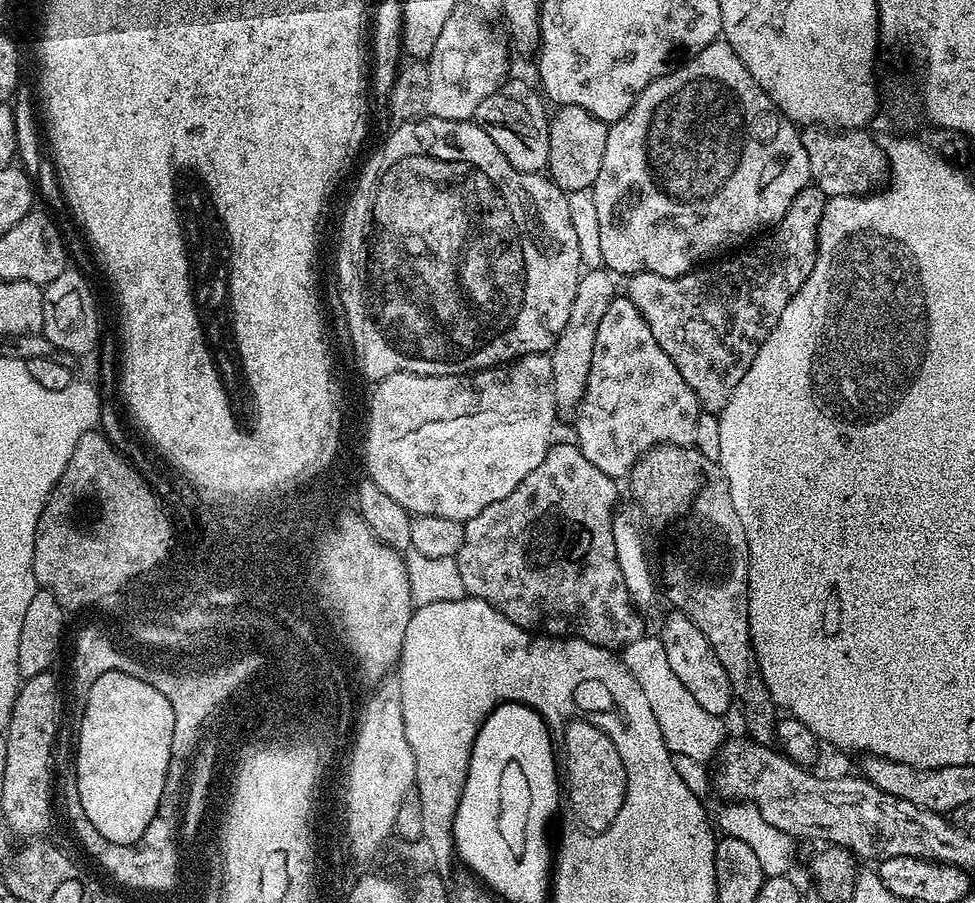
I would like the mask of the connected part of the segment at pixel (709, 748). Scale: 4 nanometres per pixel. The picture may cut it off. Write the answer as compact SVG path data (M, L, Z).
M646 634L638 638L638 642L630 642L622 649L622 659L626 670L630 670L632 683L638 685L642 694L646 694L646 702L650 702L650 710L654 710L658 730L662 730L662 738L673 757L711 761L724 747L725 721L702 710L702 706L698 706L698 701L690 695L690 690L682 686L678 674L674 674L666 659L666 646L662 646L659 635Z

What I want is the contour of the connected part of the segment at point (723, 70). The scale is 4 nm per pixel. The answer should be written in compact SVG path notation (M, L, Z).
M723 39L715 40L693 60L688 60L670 74L650 82L650 86L642 90L642 94L634 102L634 106L630 106L627 114L609 127L606 154L602 157L602 170L598 170L598 178L590 189L594 198L594 207L598 210L598 238L602 245L604 267L613 274L621 272L621 277L624 278L636 272L662 274L666 278L686 274L720 254L715 252L720 252L731 244L743 245L745 243L743 240L747 236L779 224L786 210L790 210L790 202L798 198L803 188L809 187L811 179L810 158L806 158L806 146L802 146L797 125L786 119L774 106L771 98L764 93L762 86L758 86L758 82L750 78L750 70L742 66L742 58L734 54L730 45Z

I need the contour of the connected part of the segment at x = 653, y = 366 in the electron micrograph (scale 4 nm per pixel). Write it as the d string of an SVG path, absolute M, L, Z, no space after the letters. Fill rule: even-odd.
M617 295L594 334L590 378L584 397L574 409L574 440L586 462L592 462L607 476L627 477L636 461L651 448L660 444L676 444L680 448L694 445L694 429L701 411L694 390L678 374L678 366L654 342L646 318L638 314L627 295Z

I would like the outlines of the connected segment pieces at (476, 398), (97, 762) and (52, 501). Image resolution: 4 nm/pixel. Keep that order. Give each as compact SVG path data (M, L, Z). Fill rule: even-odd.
M547 355L522 356L518 360L501 364L499 368L486 368L482 372L473 372L462 376L423 376L413 372L395 372L375 385L372 397L367 398L366 405L371 408L371 435L368 435L368 465L376 480L384 487L386 497L403 508L412 516L438 514L438 518L454 518L461 522L474 518L474 514L482 514L490 502L498 502L498 498L506 498L530 470L535 470L546 458L548 449L554 443L552 427L556 424L558 409L556 395L552 389L552 361Z
M122 671L106 673L102 678L98 678L94 682L94 686L91 686L86 702L88 703L88 716L84 716L84 720L80 724L80 733L84 739L84 744L80 744L80 796L84 796L84 808L88 808L88 816L92 816L92 820L96 820L96 828L100 828L100 832L104 832L104 838L114 843L132 844L136 840L140 840L143 832L157 819L158 802L162 798L167 768L170 766L171 738L174 737L174 710L166 698L166 694L154 690L152 682L134 678Z
M100 430L82 434L62 478L54 486L40 515L34 538L32 569L36 583L46 584L57 592L66 605L87 604L119 588L128 577L139 577L170 550L169 513L154 498L152 485L140 475L135 464L119 452Z

